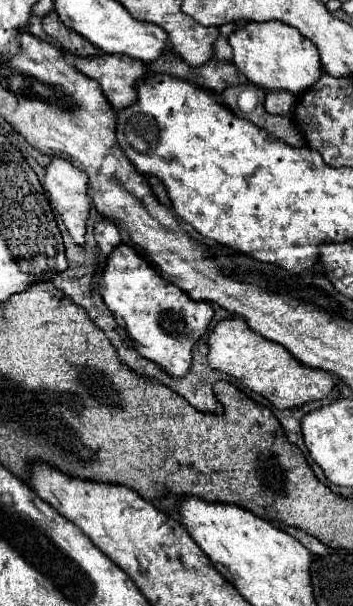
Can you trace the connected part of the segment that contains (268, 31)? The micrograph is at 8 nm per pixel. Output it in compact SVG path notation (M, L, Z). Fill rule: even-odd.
M266 21L266 23L244 23L236 31L228 35L228 43L234 51L232 63L238 67L244 77L268 91L286 89L294 95L302 93L322 75L320 55L310 39L306 39L298 29L282 23L282 21Z

